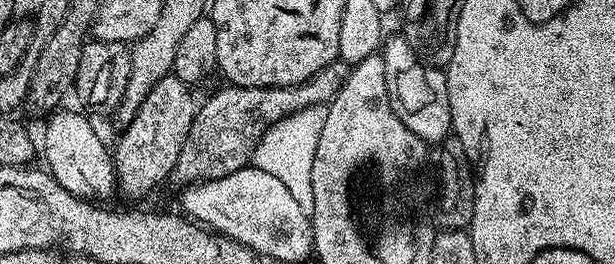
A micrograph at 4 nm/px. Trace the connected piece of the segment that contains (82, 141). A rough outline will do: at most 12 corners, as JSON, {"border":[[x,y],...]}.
{"border":[[49,115],[45,169],[83,200],[116,194],[111,151],[85,118]]}

